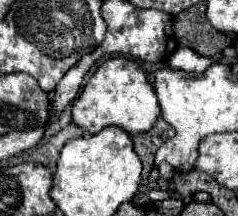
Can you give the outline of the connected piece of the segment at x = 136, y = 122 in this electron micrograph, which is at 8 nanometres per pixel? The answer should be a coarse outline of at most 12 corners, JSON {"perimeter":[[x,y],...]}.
{"perimeter":[[106,60],[72,104],[90,134],[148,132],[158,100],[146,72]]}

